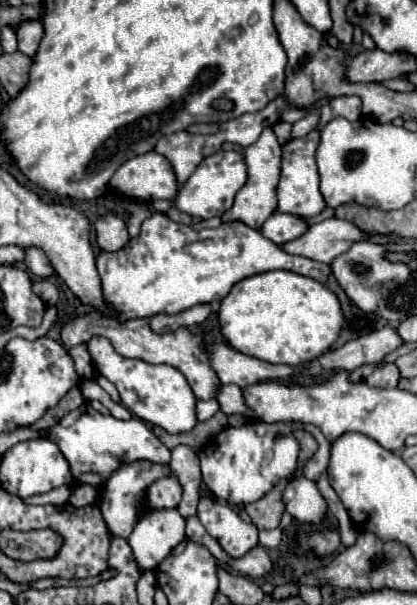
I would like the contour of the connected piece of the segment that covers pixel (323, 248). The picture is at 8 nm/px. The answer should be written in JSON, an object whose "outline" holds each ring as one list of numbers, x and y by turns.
{"outline":[[328,218,318,224,312,224,306,234,300,238,286,242,282,248,288,254,308,256,318,262,330,264,336,256,348,252,352,244,368,240,372,234,356,228,356,224,342,218]]}

